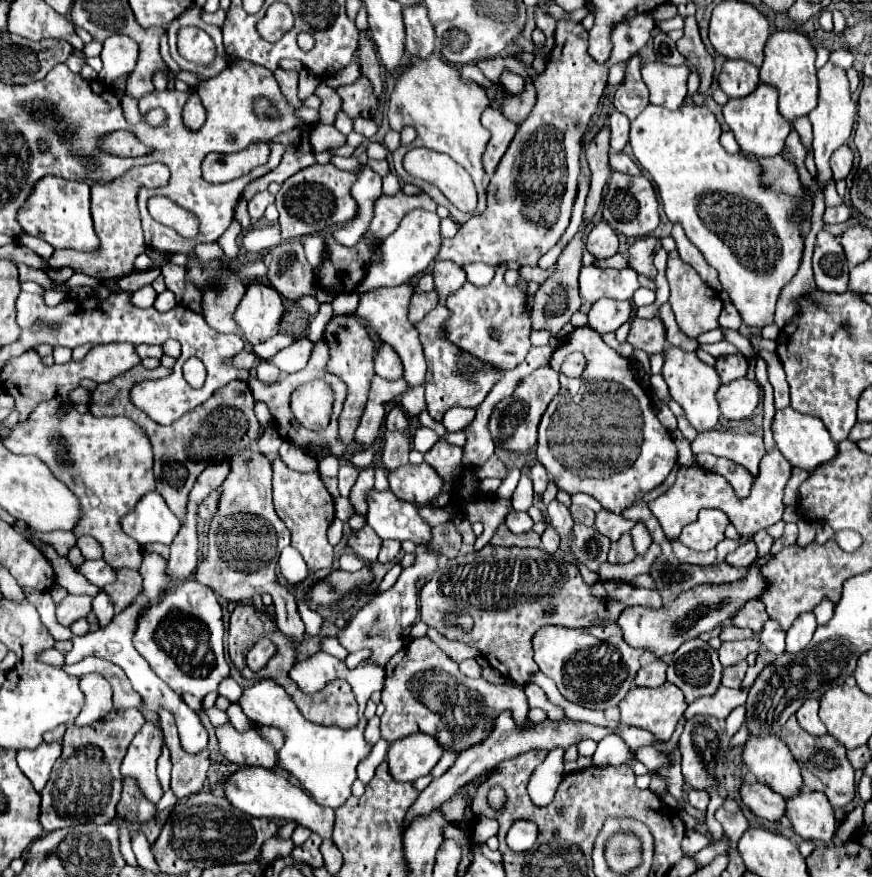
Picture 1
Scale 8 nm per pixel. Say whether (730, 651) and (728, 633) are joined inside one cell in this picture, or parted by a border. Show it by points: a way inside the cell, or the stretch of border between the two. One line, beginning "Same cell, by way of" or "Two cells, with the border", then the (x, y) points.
Two cells, with the border (723, 642), (752, 638), (756, 635)

